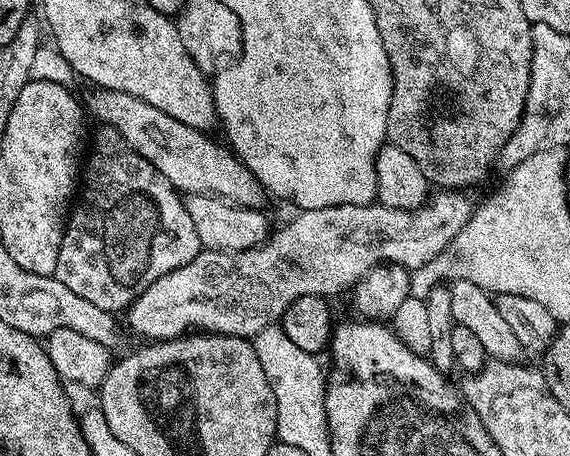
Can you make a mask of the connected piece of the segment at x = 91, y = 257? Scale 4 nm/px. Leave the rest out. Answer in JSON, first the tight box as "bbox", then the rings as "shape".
{"bbox":[53,126,203,314],"shape":[[[98,126],[95,129],[90,157],[84,160],[84,188],[86,184],[87,192],[77,197],[69,213],[53,276],[64,282],[72,294],[80,294],[80,298],[93,302],[105,312],[118,314],[129,308],[138,295],[156,282],[156,278],[164,278],[164,274],[192,262],[203,247],[200,234],[196,234],[196,226],[186,209],[185,199],[177,188],[170,185],[168,178],[136,154],[115,128]]]}

